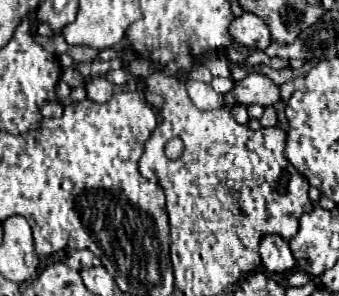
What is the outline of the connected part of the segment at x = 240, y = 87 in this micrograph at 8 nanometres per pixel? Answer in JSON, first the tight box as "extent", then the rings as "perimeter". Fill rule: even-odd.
{"extent":[232,72,280,108],"perimeter":[[[256,72],[248,74],[244,80],[236,82],[232,96],[234,96],[236,104],[242,104],[242,106],[258,104],[258,106],[264,106],[264,108],[276,104],[278,98],[280,98],[278,86],[270,78],[256,74]]]}

